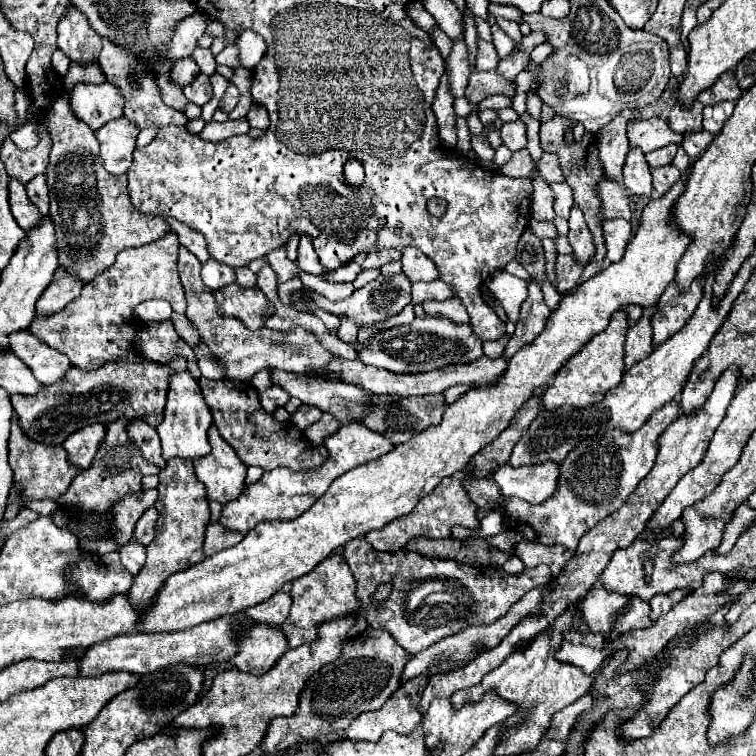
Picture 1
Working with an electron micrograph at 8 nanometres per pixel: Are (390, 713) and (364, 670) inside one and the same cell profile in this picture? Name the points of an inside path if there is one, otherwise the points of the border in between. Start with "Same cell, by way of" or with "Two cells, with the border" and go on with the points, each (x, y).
Two cells, with the border (344, 735), (345, 730), (352, 724), (352, 721), (357, 719), (362, 713), (381, 709), (384, 703), (396, 692), (396, 689), (400, 688), (401, 682)

